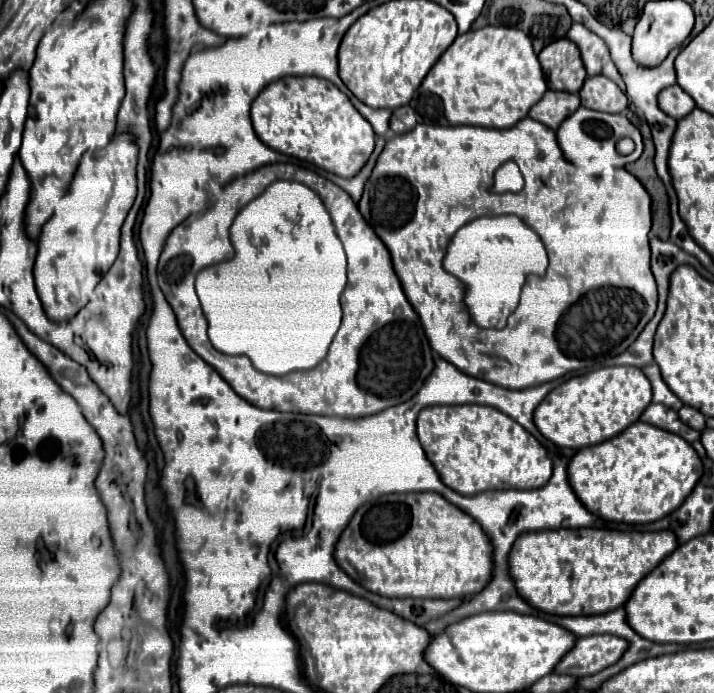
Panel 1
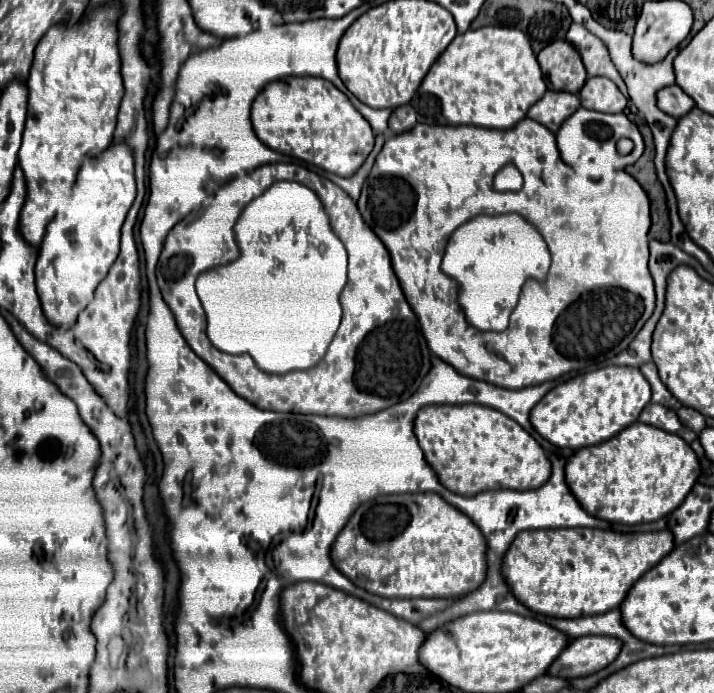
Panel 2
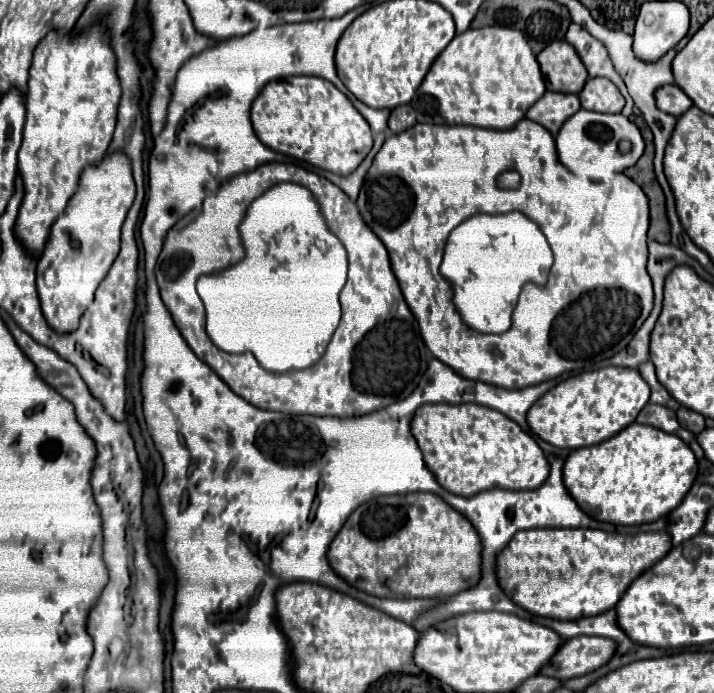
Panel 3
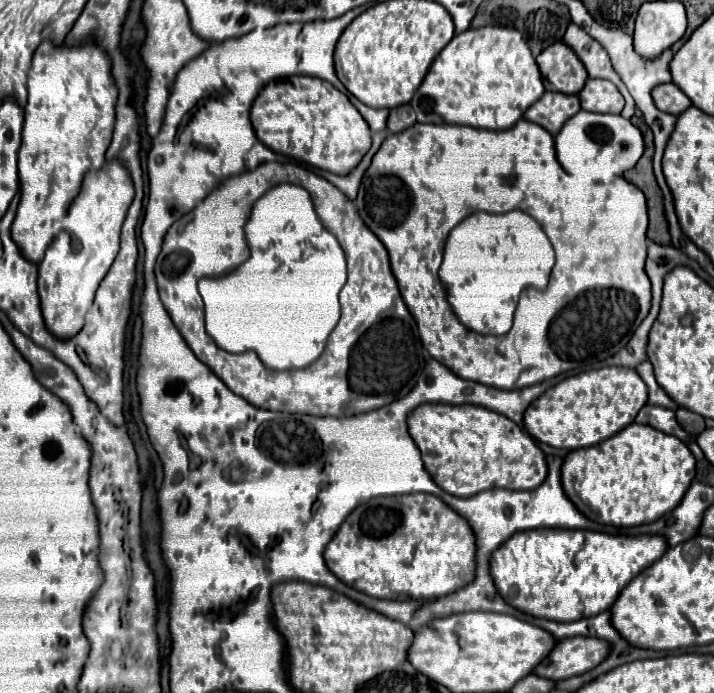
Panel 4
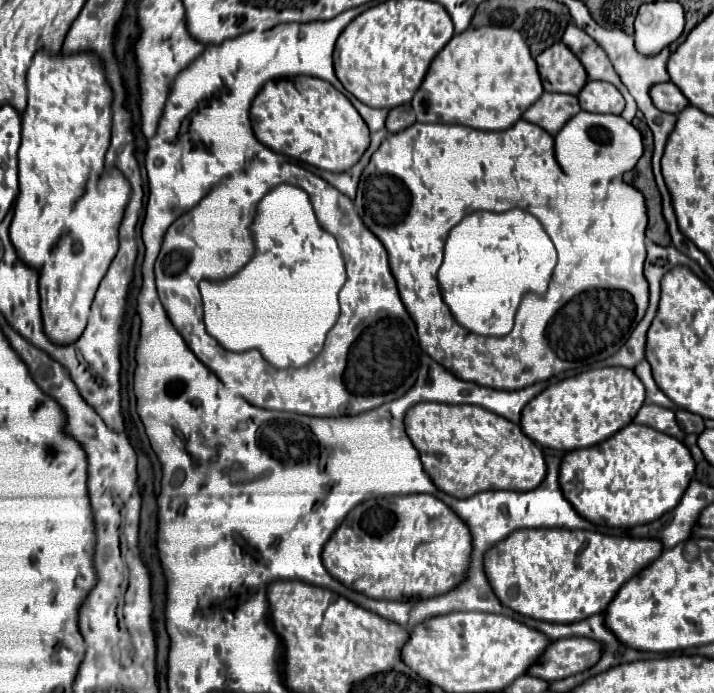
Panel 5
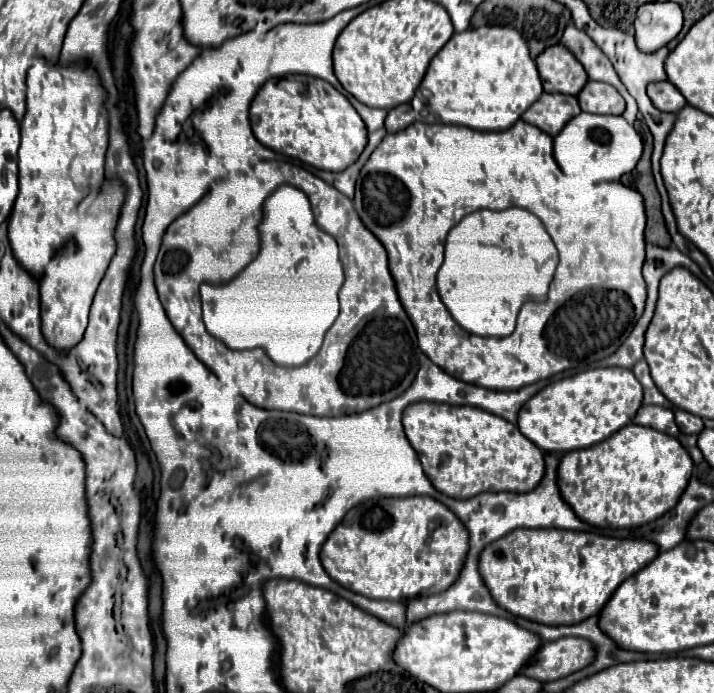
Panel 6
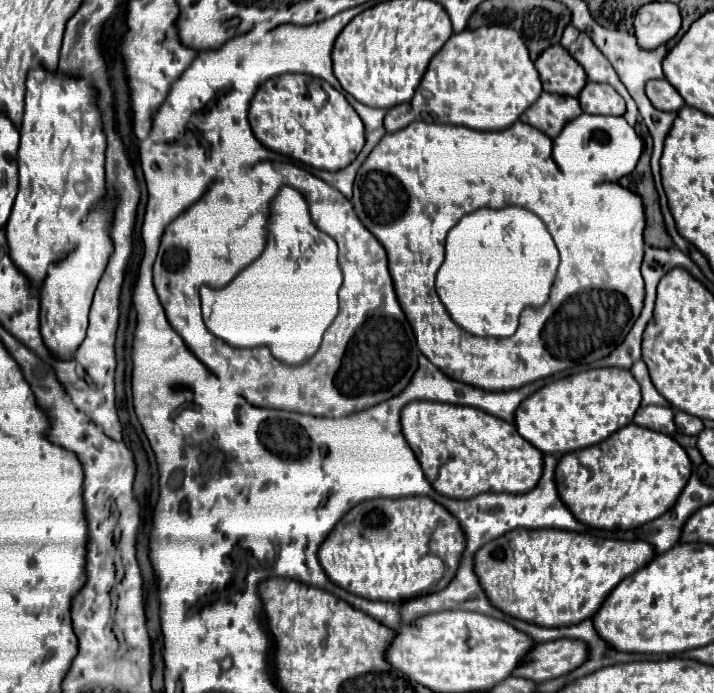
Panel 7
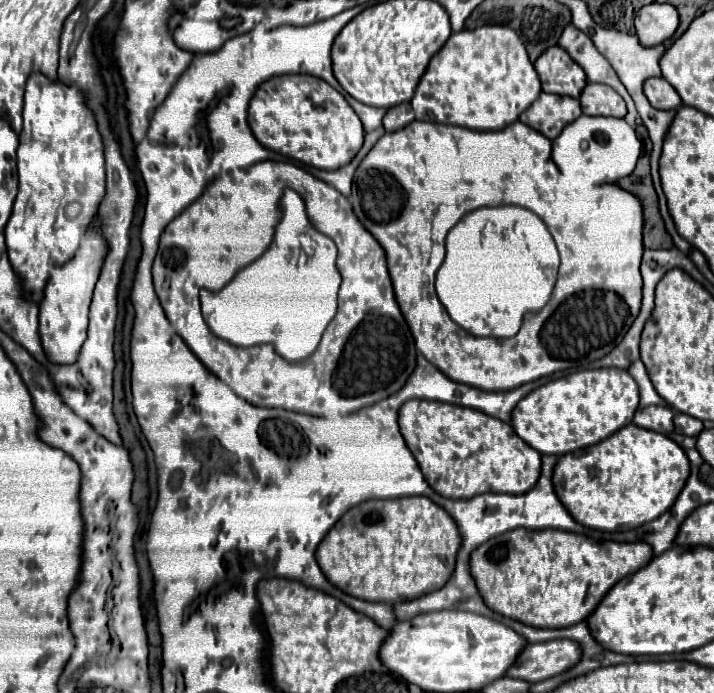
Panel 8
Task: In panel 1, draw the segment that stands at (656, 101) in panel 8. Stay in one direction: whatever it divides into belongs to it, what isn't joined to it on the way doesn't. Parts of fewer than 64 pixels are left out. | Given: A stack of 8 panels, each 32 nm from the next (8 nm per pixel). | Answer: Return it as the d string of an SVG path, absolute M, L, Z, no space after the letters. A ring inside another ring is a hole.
M670 86L670 88L664 88L660 94L658 94L658 106L672 118L680 120L684 118L688 112L694 110L694 100L680 88L680 86Z

